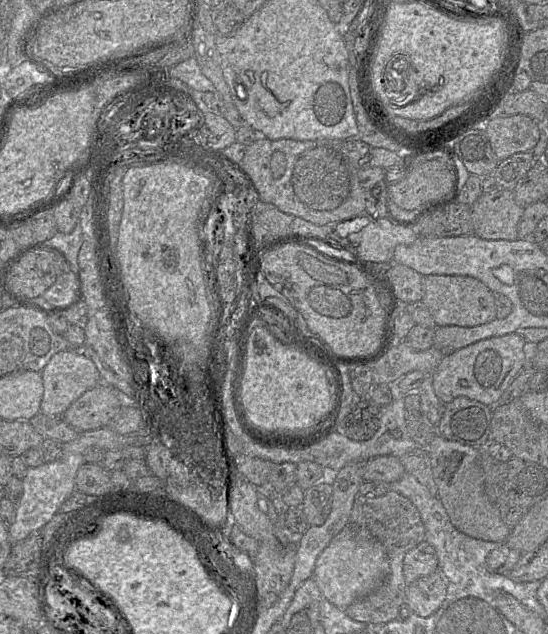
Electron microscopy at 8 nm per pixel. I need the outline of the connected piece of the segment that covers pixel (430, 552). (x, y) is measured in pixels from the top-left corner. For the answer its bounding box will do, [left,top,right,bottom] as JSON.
[403,540,439,584]

